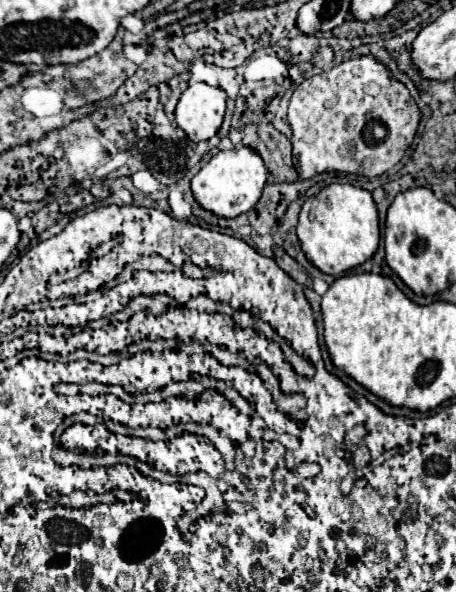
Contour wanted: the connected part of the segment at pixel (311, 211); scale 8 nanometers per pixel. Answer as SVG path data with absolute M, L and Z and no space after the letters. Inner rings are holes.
M332 183L322 187L316 195L304 201L296 234L304 255L322 273L338 275L356 265L362 265L376 253L380 243L378 209L372 193L350 183Z

